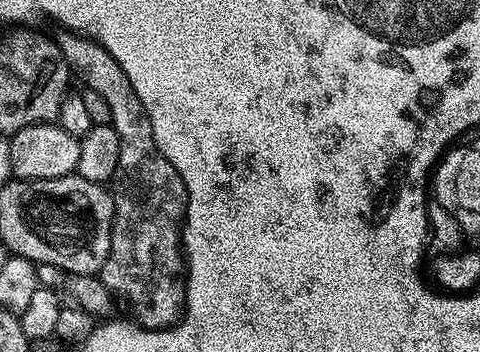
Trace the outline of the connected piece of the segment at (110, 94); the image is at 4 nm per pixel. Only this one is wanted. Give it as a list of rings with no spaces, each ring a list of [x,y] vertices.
[[[67,28],[57,32],[57,44],[71,71],[86,81],[85,89],[104,96],[110,113],[110,125],[114,127],[116,136],[120,136],[120,164],[116,164],[116,172],[112,179],[114,223],[110,229],[108,260],[104,260],[100,271],[101,280],[111,292],[120,298],[122,296],[130,304],[130,310],[142,328],[167,329],[183,317],[186,304],[181,232],[186,217],[186,185],[180,172],[176,172],[176,168],[172,168],[172,164],[158,151],[150,117],[144,104],[140,104],[140,96],[136,96],[136,88],[132,88],[132,80],[128,80],[128,72],[124,72],[118,61],[93,37]]]

